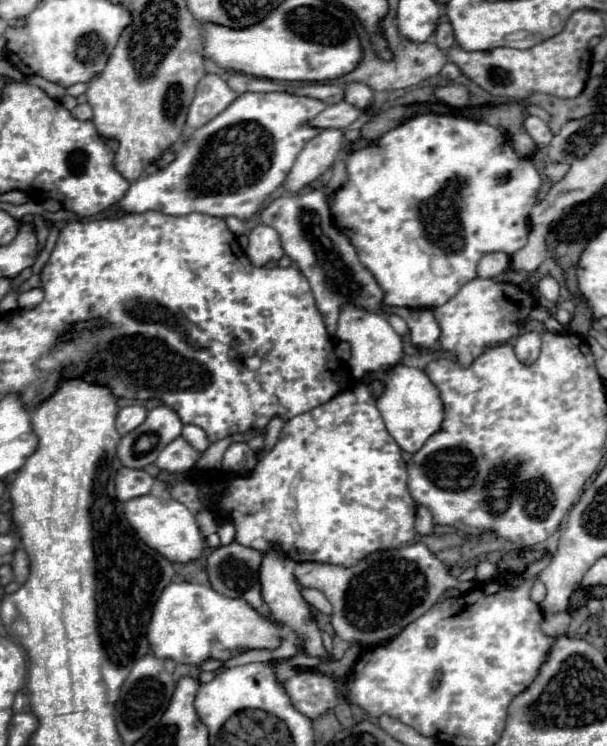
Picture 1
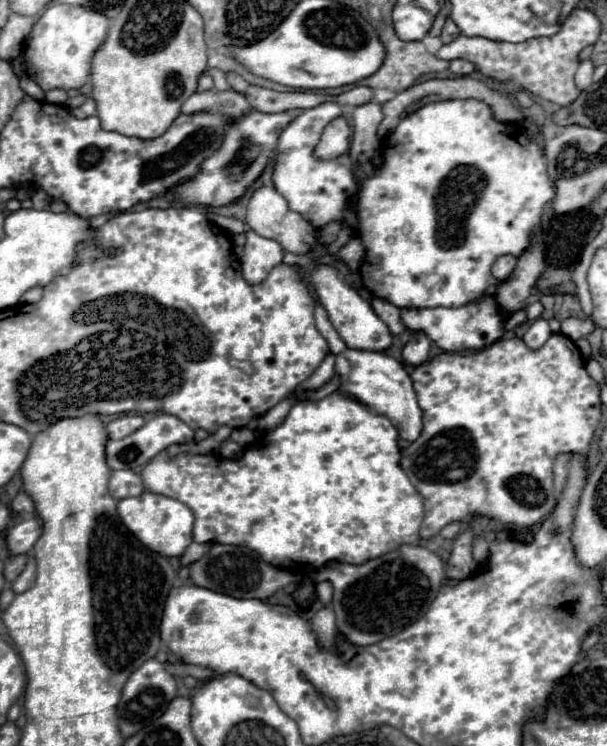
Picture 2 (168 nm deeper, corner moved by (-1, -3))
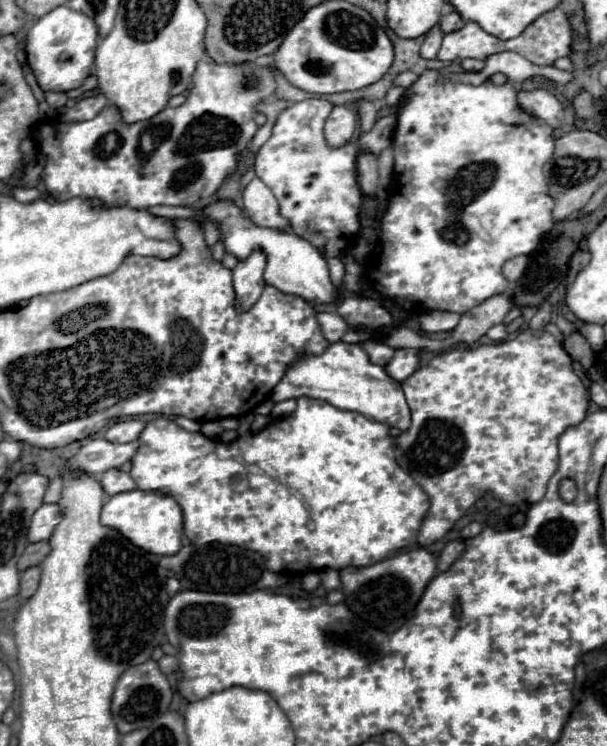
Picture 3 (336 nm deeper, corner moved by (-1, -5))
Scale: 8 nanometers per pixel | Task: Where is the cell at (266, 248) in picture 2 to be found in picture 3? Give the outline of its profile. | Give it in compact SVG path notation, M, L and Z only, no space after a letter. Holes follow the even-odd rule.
M261 248L253 250L249 258L241 260L233 268L233 286L237 292L237 310L251 308L265 288L263 270L267 264L267 256Z

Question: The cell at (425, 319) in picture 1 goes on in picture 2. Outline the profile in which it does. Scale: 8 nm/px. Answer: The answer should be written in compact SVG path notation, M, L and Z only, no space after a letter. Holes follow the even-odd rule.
M415 332L403 348L403 362L407 366L423 364L429 358L429 348L431 348L431 340L427 338L427 334Z

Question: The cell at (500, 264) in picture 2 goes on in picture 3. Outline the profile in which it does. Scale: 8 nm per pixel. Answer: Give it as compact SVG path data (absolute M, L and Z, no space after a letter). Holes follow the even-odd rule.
M515 256L511 260L505 262L503 266L503 276L509 280L509 282L517 282L519 276L525 272L527 268L527 256Z

